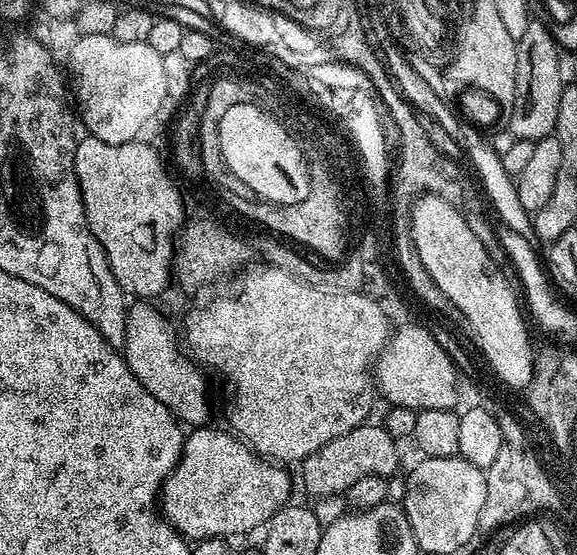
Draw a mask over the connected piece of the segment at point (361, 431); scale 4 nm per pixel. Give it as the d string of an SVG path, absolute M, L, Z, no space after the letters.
M365 422L359 428L326 442L326 446L305 458L302 461L301 468L304 469L300 472L300 480L312 498L319 498L347 493L354 482L367 476L392 478L400 464L400 452L396 446L397 441L384 426Z

